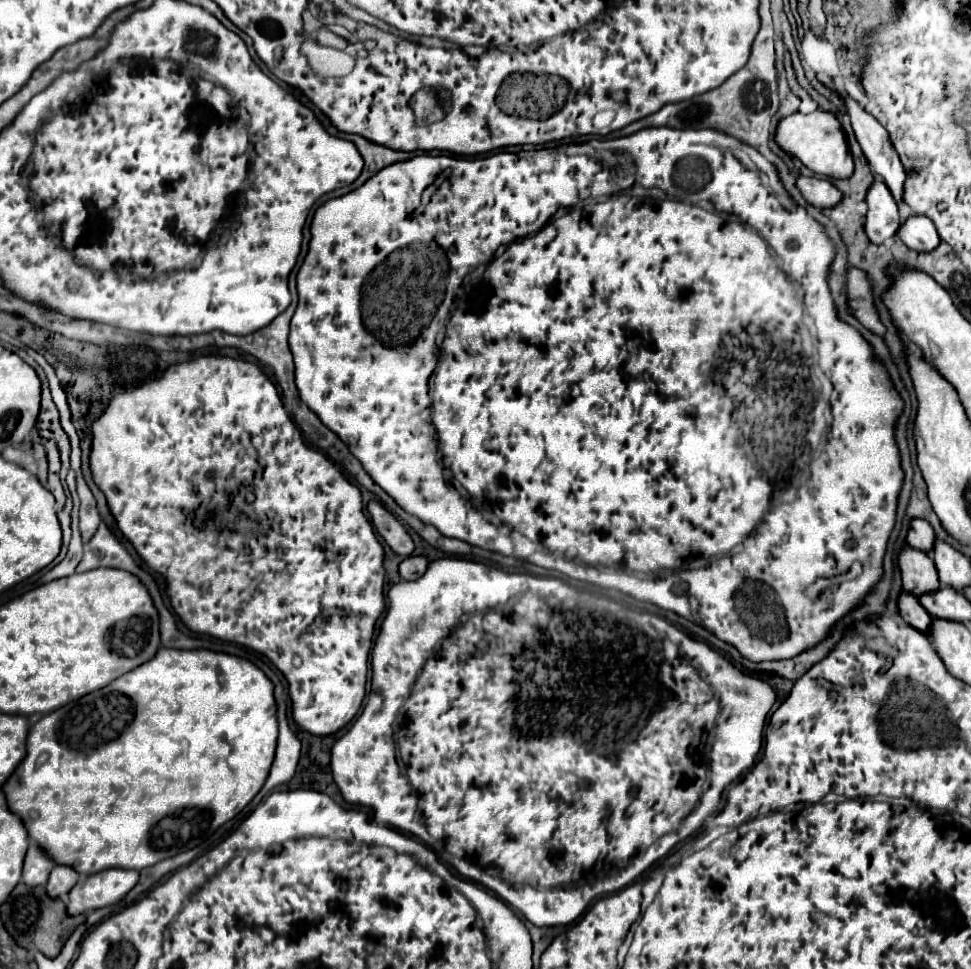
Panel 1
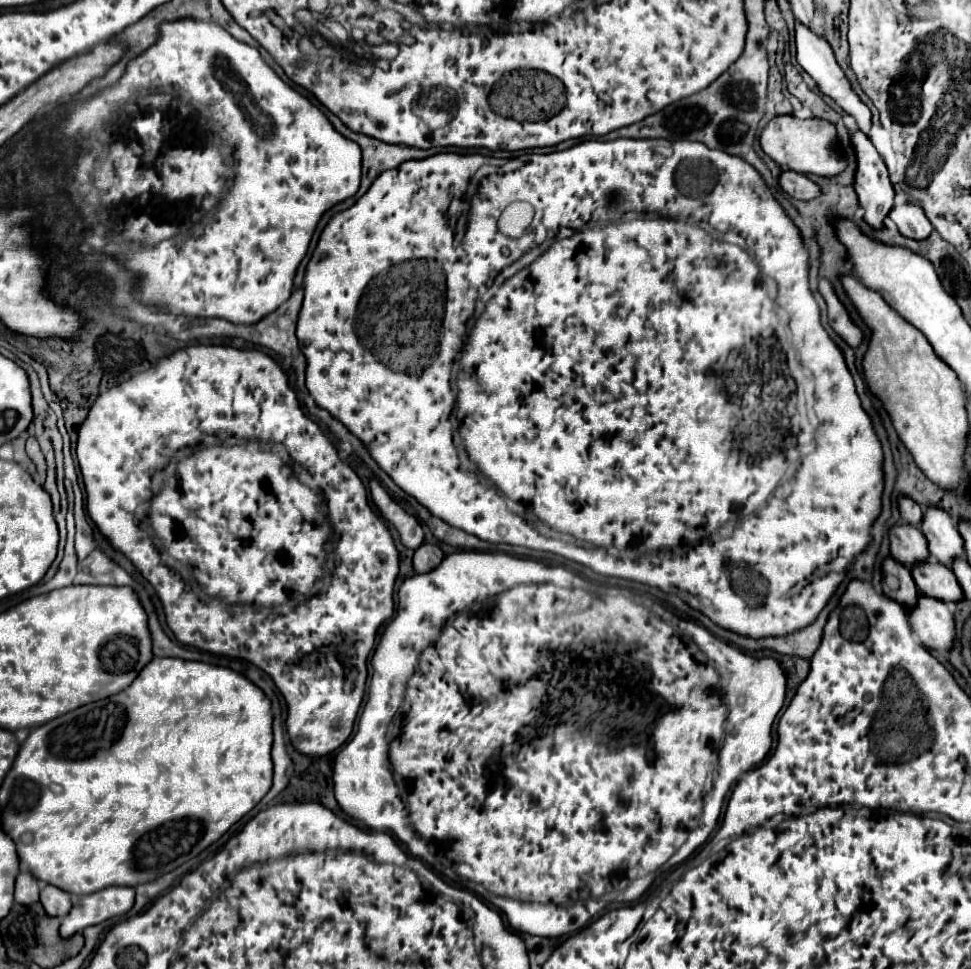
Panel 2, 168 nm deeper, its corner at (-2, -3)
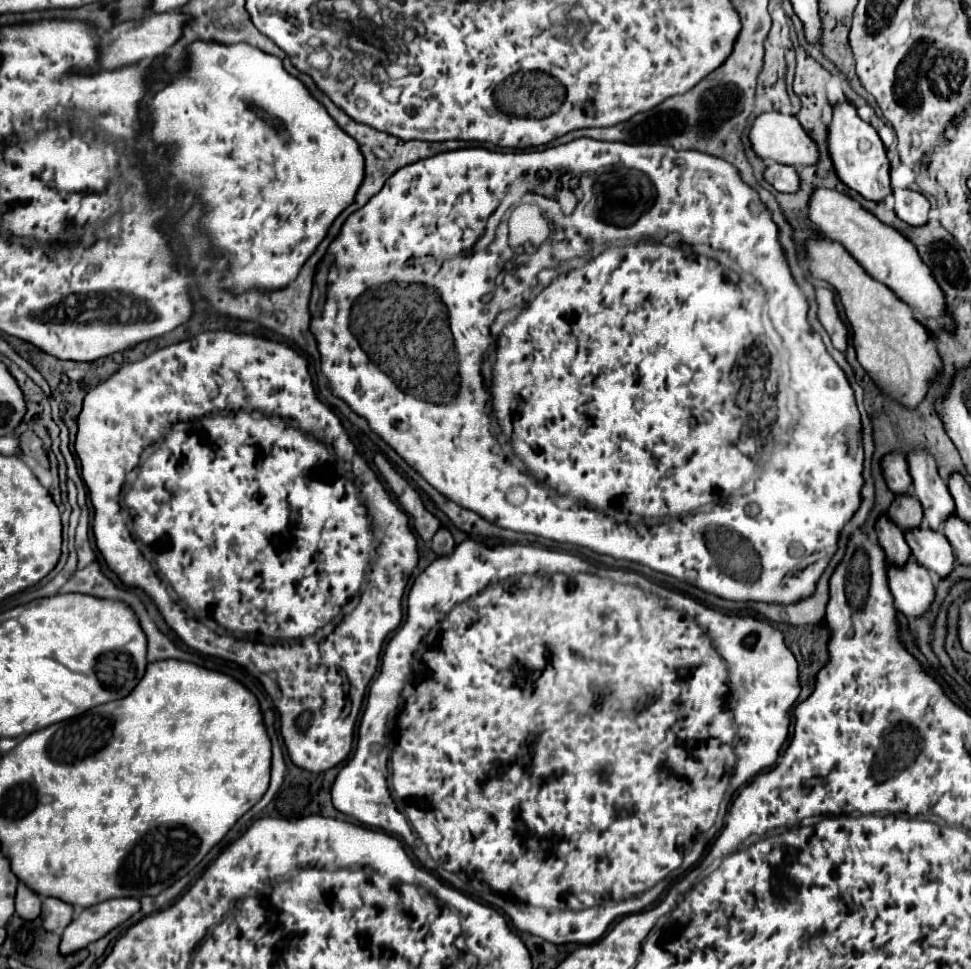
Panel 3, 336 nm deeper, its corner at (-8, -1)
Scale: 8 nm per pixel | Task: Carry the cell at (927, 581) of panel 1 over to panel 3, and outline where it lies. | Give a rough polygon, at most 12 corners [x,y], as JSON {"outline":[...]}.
{"outline":[[895,497],[887,517],[901,531],[919,529],[923,509],[915,497]]}

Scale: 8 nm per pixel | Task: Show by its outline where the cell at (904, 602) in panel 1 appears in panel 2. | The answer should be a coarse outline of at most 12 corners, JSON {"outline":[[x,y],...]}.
{"outline":[[885,557],[883,593],[915,607],[917,585],[911,569]]}

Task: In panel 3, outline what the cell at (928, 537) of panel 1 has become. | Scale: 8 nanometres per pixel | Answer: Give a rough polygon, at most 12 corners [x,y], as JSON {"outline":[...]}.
{"outline":[[901,453],[883,459],[883,475],[895,495],[911,493],[911,475]]}

